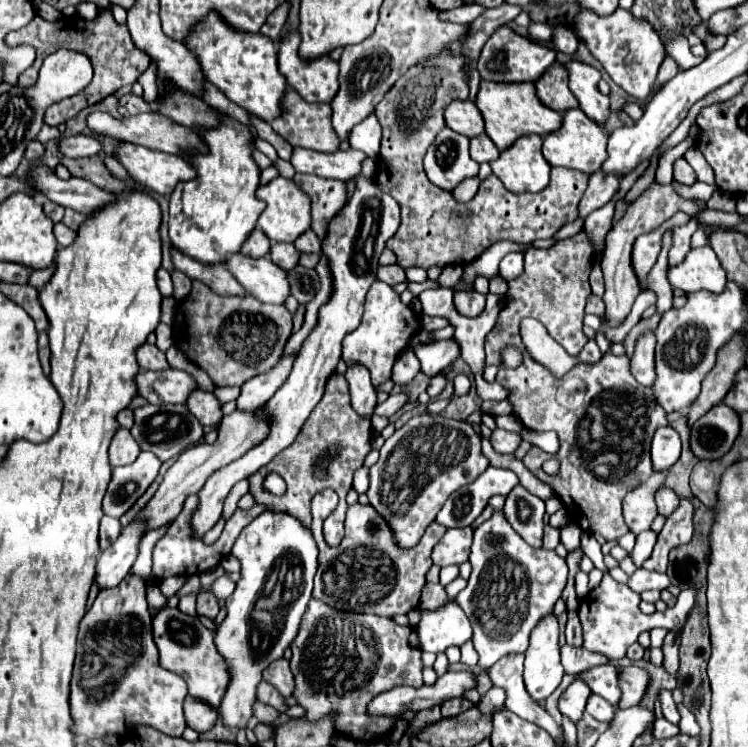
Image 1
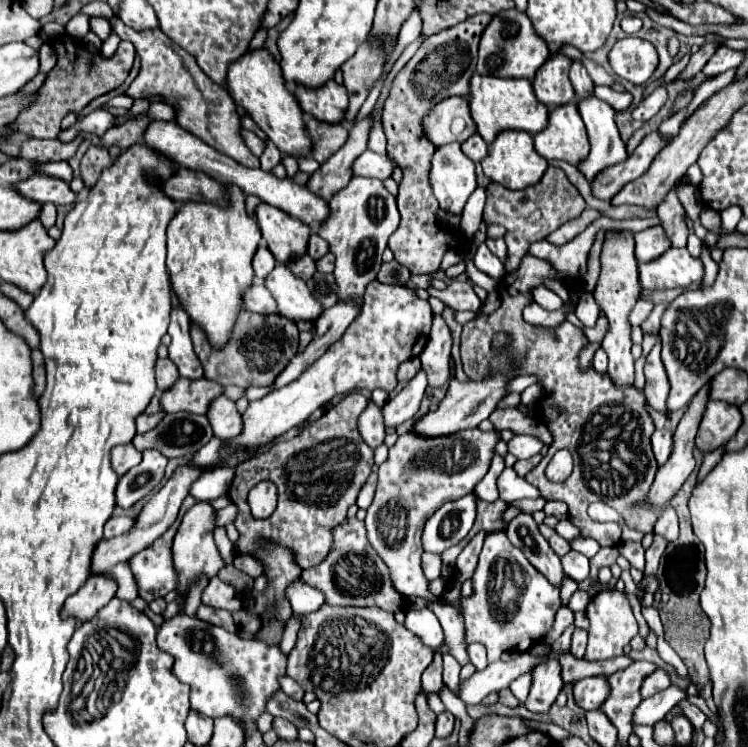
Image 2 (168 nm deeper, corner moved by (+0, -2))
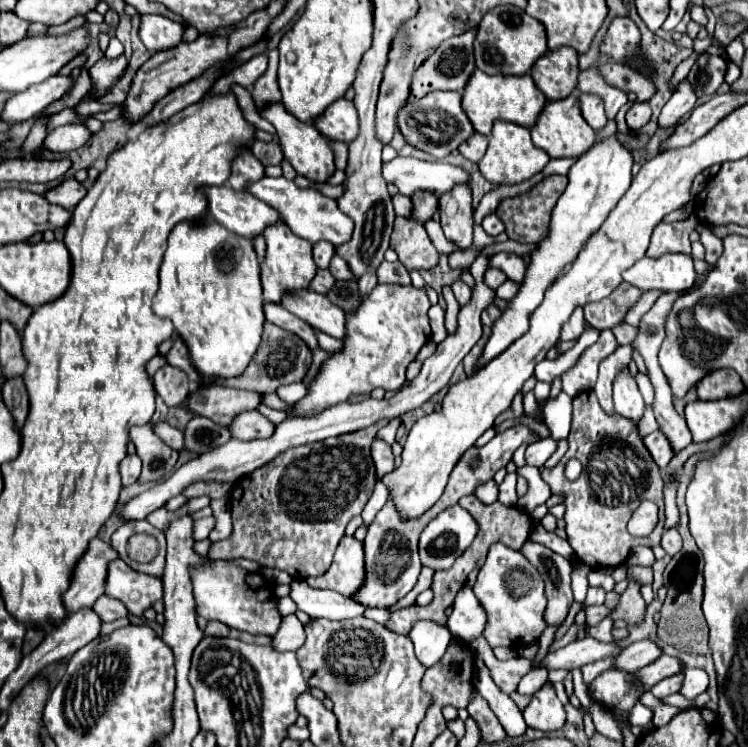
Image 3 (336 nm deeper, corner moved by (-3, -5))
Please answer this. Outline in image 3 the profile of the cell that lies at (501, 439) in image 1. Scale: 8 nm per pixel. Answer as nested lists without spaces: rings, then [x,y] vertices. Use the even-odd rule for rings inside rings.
[[[552,437],[536,441],[536,445],[530,445],[526,449],[526,461],[528,461],[528,465],[534,465],[534,467],[540,469],[552,457],[552,453],[556,451],[556,447],[558,447],[558,441],[554,441]]]

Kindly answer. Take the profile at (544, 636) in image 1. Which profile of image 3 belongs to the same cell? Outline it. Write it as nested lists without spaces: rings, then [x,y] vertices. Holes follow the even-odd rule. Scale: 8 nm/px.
[[[546,683],[532,699],[532,703],[524,709],[524,721],[528,727],[538,731],[556,731],[566,723],[564,705],[558,701],[550,683]]]

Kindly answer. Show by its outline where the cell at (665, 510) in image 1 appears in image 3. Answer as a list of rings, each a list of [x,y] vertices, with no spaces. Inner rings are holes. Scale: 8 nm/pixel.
[[[668,529],[668,531],[664,531],[660,545],[662,545],[662,549],[664,549],[670,557],[676,555],[676,553],[682,549],[682,537],[680,537],[678,529]]]

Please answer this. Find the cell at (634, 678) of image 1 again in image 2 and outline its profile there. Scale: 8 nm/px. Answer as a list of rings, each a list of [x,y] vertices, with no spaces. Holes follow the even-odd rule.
[[[655,670],[653,674],[649,674],[643,680],[643,684],[641,684],[641,696],[649,698],[649,696],[653,696],[653,694],[665,690],[665,688],[669,688],[669,684],[671,684],[669,682],[669,674],[665,670]]]

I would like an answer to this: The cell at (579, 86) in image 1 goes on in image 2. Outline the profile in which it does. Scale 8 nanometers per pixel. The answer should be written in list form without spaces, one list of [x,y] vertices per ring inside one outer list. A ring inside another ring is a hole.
[[[591,94],[579,100],[577,108],[587,126],[587,134],[591,142],[591,152],[585,158],[585,162],[581,162],[579,170],[585,174],[587,180],[593,180],[593,176],[597,176],[599,170],[625,160],[627,150],[615,126],[613,106]]]

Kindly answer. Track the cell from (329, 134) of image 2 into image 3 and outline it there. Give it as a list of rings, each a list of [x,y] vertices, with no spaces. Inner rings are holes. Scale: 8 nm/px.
[[[338,141],[332,143],[332,149],[334,149],[334,159],[336,159],[336,167],[338,169],[346,169],[348,165],[348,145],[340,145]]]

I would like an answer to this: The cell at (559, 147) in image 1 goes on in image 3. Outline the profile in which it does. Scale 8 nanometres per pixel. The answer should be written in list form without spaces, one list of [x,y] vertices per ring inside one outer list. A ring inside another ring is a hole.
[[[568,95],[564,99],[548,101],[536,121],[536,125],[530,129],[532,141],[536,147],[544,149],[550,157],[580,157],[594,145],[594,129],[584,121],[580,113],[578,95]]]

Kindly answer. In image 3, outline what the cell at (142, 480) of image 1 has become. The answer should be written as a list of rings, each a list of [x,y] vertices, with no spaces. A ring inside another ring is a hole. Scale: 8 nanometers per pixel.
[[[142,425],[130,429],[130,439],[136,445],[136,453],[142,459],[140,481],[158,481],[170,475],[178,461],[178,451],[168,447],[156,433],[154,425]]]

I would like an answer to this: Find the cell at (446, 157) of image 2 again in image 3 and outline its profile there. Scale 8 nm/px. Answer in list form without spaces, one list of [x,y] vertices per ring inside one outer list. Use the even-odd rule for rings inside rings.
[[[452,189],[440,201],[440,225],[448,241],[458,249],[472,245],[472,193],[468,189]]]

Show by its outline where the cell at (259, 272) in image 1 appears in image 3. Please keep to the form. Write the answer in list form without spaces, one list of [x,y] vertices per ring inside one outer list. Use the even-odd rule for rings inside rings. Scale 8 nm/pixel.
[[[306,289],[306,291],[284,297],[282,305],[286,309],[294,309],[290,313],[294,313],[296,317],[300,317],[308,325],[312,325],[314,329],[318,329],[330,337],[342,339],[346,333],[344,311],[338,305],[330,303],[326,295]]]

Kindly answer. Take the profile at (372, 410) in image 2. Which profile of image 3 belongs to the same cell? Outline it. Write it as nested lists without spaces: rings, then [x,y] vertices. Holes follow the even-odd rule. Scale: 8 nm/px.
[[[374,439],[372,443],[372,461],[376,467],[376,477],[382,479],[386,473],[394,471],[394,455],[390,445],[384,445],[384,441]]]

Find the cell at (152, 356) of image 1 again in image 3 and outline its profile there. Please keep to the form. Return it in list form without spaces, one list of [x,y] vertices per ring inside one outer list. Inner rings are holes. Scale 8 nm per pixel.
[[[164,365],[154,375],[154,389],[168,407],[180,407],[190,395],[190,379],[182,369]]]

